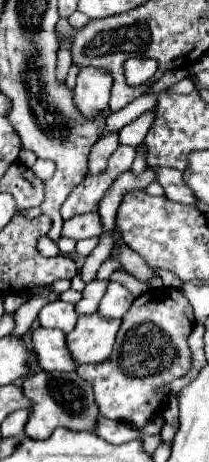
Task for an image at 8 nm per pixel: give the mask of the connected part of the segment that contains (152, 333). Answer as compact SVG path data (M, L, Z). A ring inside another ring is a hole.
M161 287L139 295L123 317L111 357L101 363L79 365L77 369L81 377L93 383L101 415L115 421L127 421L141 429L161 413L167 399L161 389L183 377L191 367L193 359L187 339L193 325L193 307L179 289Z

